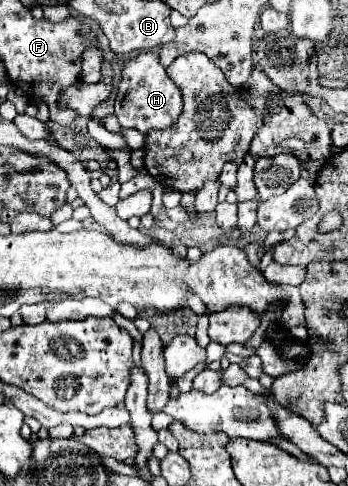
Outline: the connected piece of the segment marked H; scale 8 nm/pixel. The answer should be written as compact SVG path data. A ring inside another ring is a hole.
M142 52L124 64L118 82L116 110L114 110L114 114L120 120L120 126L136 128L142 134L150 130L164 130L176 122L180 112L182 112L182 94L178 86L168 78L162 64L158 62L158 54Z

